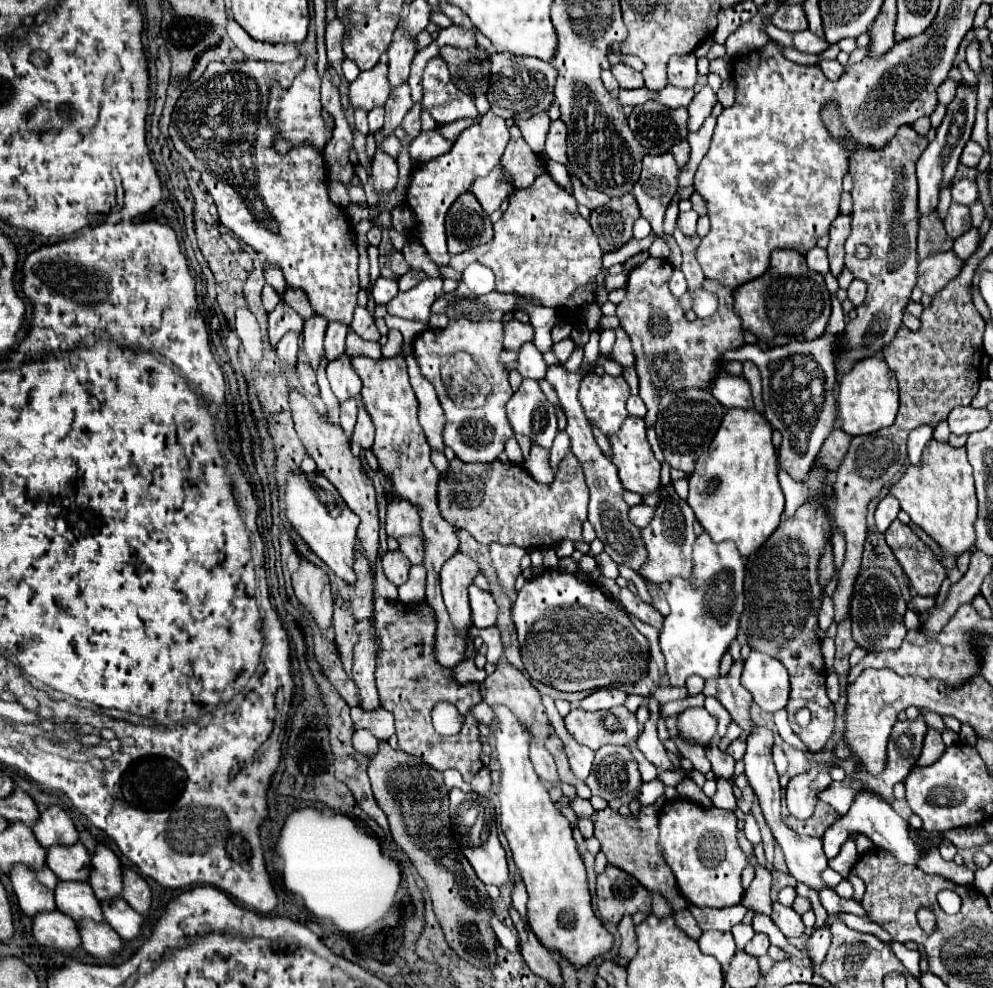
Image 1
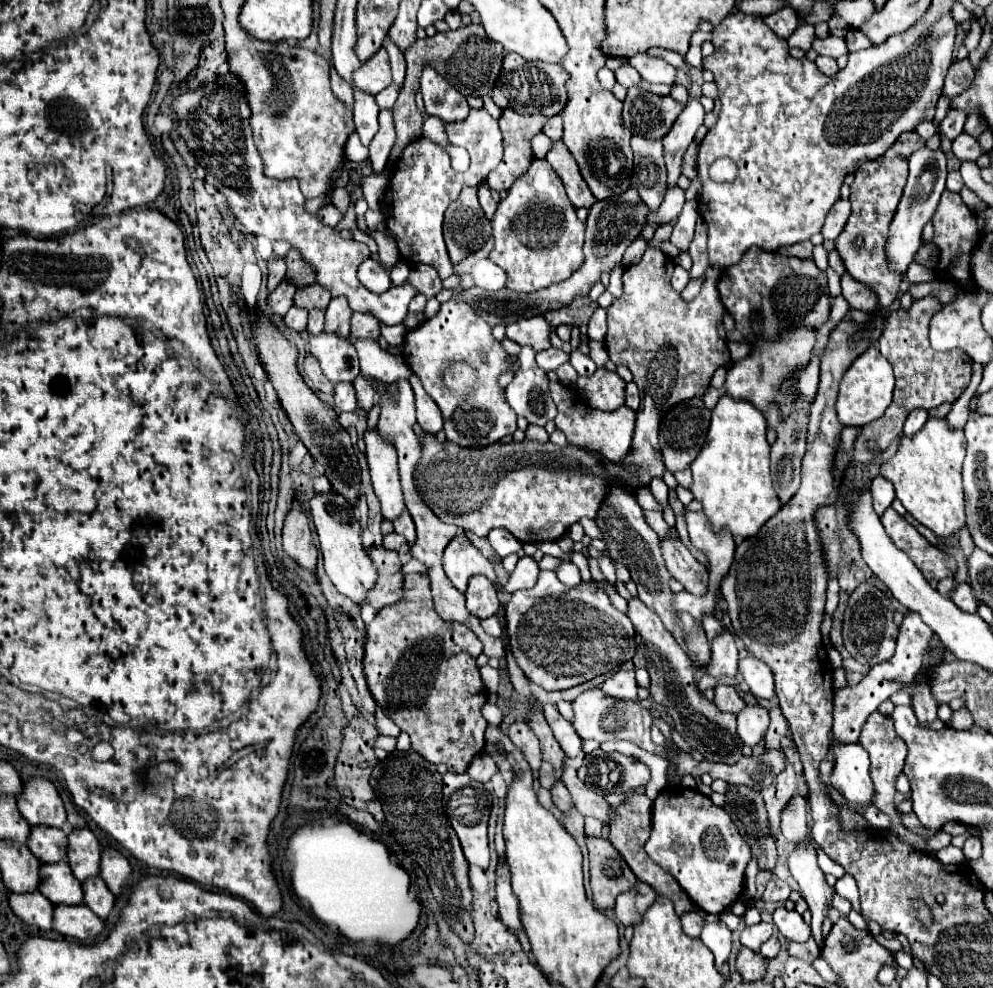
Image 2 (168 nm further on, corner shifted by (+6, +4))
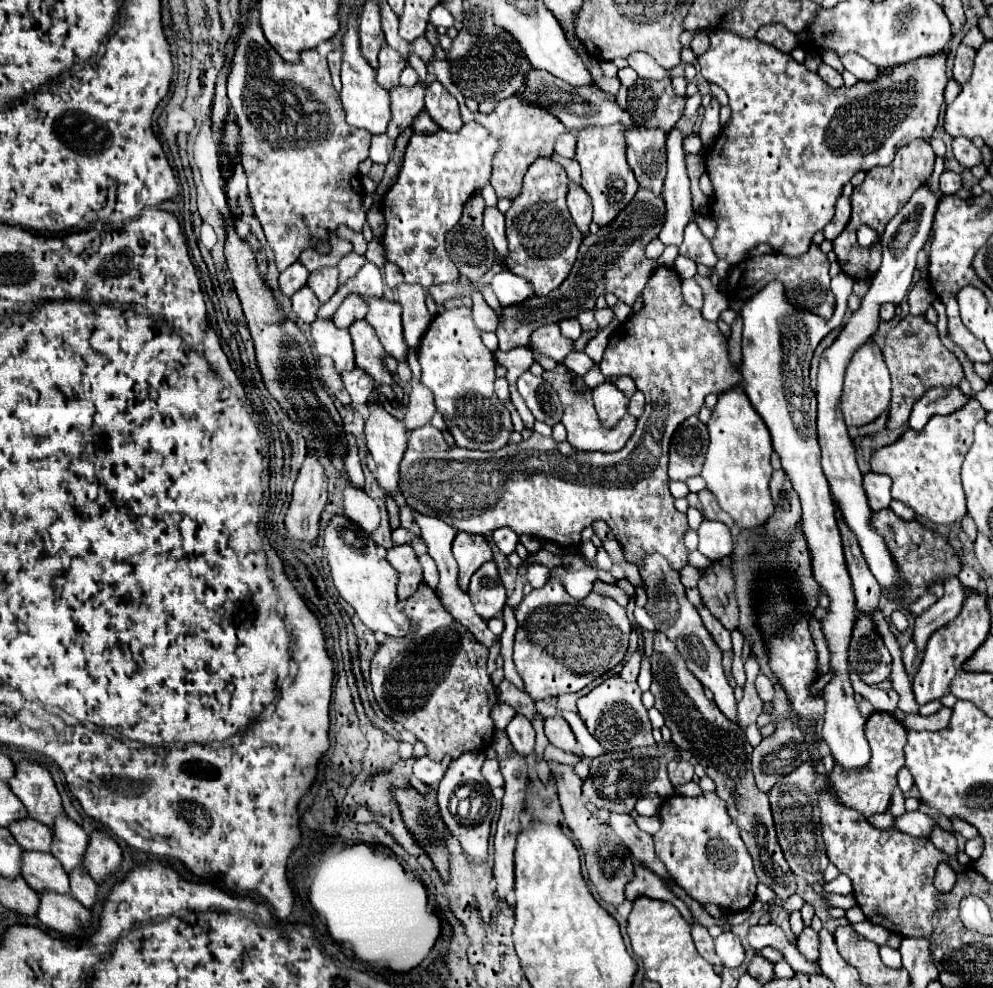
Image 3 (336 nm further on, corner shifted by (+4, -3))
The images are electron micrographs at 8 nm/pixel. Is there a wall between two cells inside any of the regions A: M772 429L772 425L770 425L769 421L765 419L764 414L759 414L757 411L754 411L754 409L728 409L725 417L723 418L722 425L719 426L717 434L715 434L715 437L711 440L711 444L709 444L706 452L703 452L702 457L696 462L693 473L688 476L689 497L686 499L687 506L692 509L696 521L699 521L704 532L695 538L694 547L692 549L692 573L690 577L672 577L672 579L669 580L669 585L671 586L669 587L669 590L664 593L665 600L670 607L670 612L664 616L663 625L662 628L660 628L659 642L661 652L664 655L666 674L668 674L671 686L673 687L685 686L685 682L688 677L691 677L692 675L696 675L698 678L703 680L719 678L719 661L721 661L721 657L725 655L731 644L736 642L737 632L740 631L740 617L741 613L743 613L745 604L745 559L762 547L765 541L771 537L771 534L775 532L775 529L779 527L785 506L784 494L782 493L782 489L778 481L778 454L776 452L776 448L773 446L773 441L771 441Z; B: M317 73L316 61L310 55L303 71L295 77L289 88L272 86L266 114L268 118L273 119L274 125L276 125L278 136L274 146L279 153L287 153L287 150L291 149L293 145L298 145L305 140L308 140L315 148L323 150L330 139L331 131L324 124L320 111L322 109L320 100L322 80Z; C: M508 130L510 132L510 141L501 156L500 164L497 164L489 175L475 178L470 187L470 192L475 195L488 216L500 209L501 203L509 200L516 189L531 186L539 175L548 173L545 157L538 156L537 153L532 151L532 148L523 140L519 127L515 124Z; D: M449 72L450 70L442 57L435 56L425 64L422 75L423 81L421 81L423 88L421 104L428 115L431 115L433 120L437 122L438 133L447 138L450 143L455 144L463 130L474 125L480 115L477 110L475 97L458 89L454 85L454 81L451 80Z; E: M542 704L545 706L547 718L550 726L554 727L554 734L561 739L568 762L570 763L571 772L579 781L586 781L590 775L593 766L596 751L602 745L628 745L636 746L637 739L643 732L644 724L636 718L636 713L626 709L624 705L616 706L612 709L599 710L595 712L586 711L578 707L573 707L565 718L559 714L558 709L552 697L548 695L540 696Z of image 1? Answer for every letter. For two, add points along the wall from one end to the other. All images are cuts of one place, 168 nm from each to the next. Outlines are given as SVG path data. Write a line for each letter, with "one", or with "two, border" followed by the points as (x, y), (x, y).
A: two, border (704, 532), (715, 542), (730, 540), (738, 552), (745, 558)
B: one
C: two, border (500, 164), (503, 169), (503, 175), (516, 188)
D: two, border (476, 119), (472, 117), (458, 118), (438, 127)
E: two, border (564, 718), (563, 724), (566, 730), (580, 744), (595, 751)

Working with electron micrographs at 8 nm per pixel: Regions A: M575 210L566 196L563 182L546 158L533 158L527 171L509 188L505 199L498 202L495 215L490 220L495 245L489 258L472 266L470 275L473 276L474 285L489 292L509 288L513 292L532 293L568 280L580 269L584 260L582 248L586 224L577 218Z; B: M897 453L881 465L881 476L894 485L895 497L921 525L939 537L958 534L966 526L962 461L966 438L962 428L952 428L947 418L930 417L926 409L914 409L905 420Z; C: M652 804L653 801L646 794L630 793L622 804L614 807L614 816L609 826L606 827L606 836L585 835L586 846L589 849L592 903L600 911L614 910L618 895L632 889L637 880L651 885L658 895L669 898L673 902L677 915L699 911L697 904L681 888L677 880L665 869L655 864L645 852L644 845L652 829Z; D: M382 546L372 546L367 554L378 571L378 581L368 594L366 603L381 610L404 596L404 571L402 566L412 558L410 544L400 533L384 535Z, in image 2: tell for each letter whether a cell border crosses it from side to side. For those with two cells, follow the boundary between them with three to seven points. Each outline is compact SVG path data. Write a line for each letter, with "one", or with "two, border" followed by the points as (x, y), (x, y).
A: two, border (488, 259), (492, 260), (505, 272), (507, 278), (505, 282), (506, 287)
B: two, border (928, 416), (921, 428), (911, 437), (902, 434)
C: two, border (606, 835), (623, 857), (637, 879)
D: two, border (382, 546), (391, 548), (397, 554), (402, 565)

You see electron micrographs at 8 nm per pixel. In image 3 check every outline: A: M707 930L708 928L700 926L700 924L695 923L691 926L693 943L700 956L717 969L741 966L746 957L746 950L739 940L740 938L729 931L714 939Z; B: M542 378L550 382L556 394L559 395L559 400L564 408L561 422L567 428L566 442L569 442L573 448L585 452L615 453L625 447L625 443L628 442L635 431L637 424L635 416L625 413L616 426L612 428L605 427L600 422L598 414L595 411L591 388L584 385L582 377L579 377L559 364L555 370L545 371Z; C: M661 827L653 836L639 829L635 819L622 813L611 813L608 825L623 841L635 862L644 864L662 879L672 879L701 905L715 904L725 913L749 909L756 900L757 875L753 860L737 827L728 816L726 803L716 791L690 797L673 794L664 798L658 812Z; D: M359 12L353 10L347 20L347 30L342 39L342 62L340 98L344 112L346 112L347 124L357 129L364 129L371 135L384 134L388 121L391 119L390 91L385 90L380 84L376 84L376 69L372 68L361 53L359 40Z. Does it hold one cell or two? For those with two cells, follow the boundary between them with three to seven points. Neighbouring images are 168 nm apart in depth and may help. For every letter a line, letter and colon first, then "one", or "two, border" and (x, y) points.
A: two, border (714, 939), (714, 952), (722, 966)
B: one
C: two, border (652, 836), (654, 854), (670, 878)
D: one

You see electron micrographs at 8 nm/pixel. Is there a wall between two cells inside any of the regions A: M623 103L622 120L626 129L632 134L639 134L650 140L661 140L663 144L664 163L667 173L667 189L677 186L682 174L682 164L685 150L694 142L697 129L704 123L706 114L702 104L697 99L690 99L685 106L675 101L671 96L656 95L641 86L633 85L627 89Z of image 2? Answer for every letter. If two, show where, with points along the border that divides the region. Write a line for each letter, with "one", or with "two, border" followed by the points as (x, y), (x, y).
A: two, border (684, 106), (666, 133), (659, 139)

